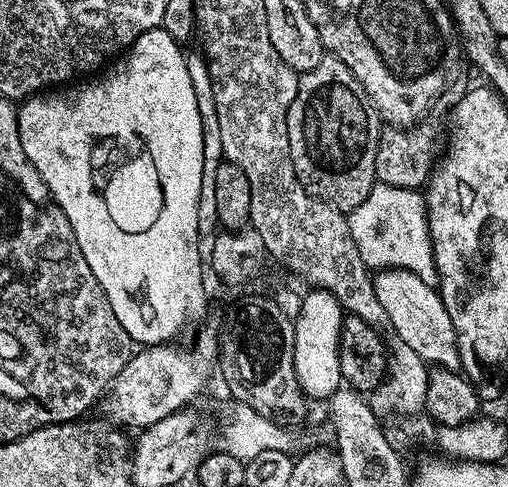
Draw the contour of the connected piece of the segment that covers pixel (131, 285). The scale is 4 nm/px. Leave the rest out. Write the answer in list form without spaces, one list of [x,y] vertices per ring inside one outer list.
[[[163,27],[148,30],[146,34],[139,36],[132,43],[132,47],[127,49],[115,63],[105,67],[95,78],[88,78],[75,86],[65,87],[63,92],[64,96],[48,96],[52,94],[29,96],[19,105],[16,121],[22,150],[29,164],[33,164],[40,177],[44,179],[51,203],[68,215],[68,221],[74,230],[74,238],[78,242],[78,250],[82,250],[82,258],[86,258],[86,266],[94,270],[94,278],[98,278],[98,286],[102,286],[110,307],[114,309],[118,322],[122,322],[126,334],[130,334],[132,341],[140,346],[175,341],[175,336],[187,324],[203,318],[204,307],[208,304],[208,296],[204,293],[206,264],[205,261],[204,264],[200,261],[202,237],[199,234],[197,221],[202,185],[202,116],[198,114],[198,98],[194,98],[194,86],[190,82],[185,49]]]

